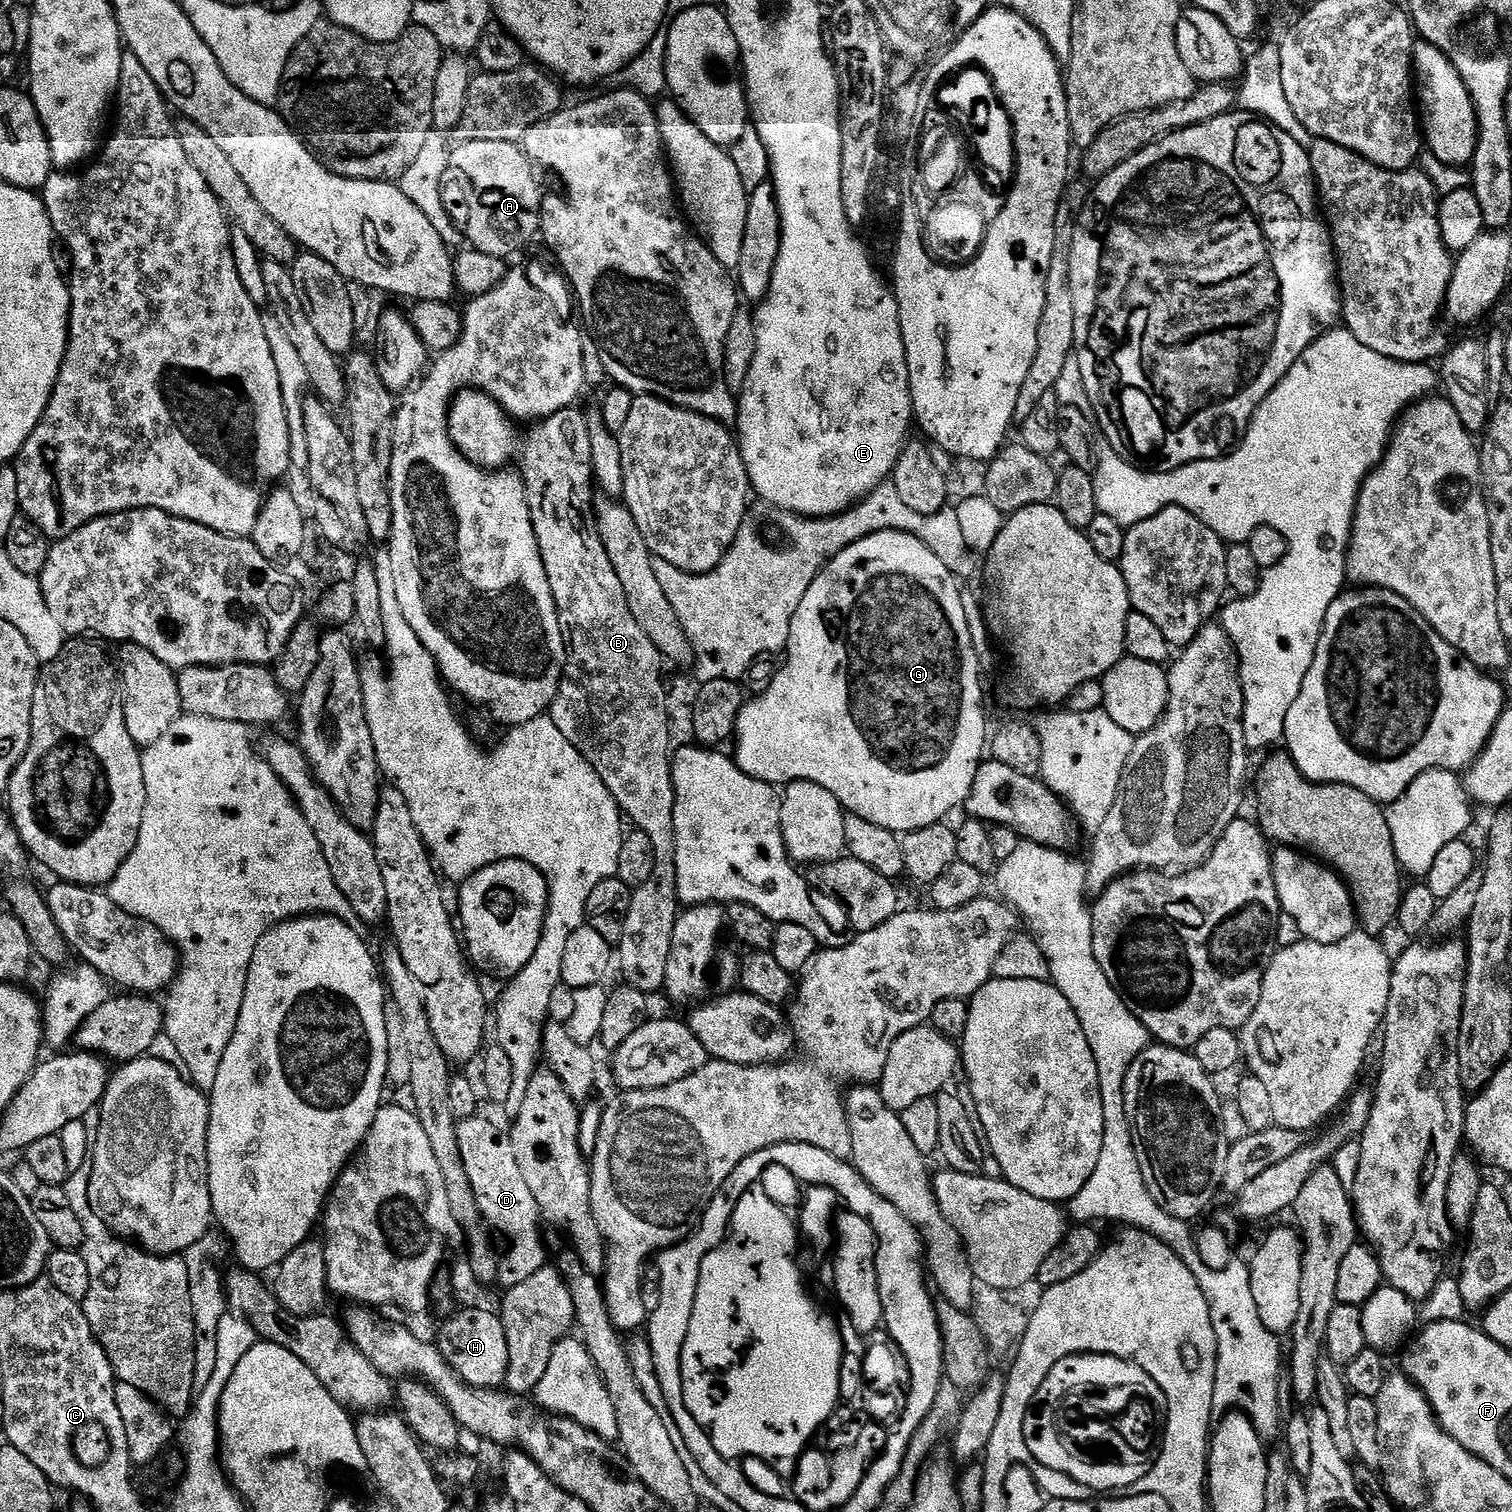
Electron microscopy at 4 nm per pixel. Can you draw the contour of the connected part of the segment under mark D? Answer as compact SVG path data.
M477 1114L459 1121L456 1134L463 1166L470 1178L471 1189L474 1190L481 1214L493 1229L498 1228L511 1241L510 1249L505 1254L503 1251L499 1259L496 1279L507 1290L526 1282L526 1279L547 1265L546 1250L542 1242L544 1219L538 1202L519 1169L511 1135L505 1127L502 1129L482 1116Z

